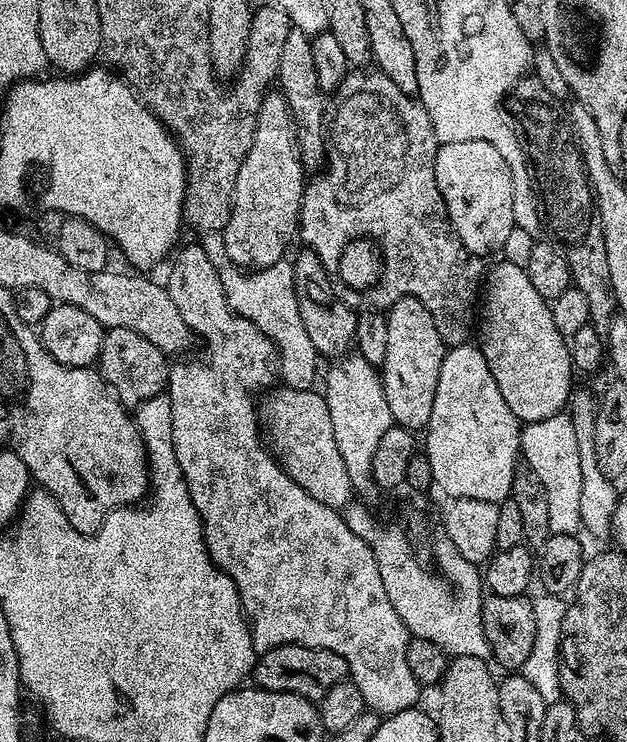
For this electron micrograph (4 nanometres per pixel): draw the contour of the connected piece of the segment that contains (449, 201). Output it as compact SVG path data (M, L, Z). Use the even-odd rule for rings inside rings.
M467 140L441 144L433 164L437 188L445 200L449 217L455 217L460 224L464 240L471 245L477 257L487 252L503 249L512 228L517 227L514 216L514 182L506 158L498 154L490 142Z

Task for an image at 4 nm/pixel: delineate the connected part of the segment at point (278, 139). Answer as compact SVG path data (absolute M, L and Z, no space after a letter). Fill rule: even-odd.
M269 91L257 116L256 133L249 153L240 163L232 191L232 213L222 229L226 254L237 268L268 268L285 259L284 247L288 244L288 235L291 232L293 235L298 228L305 185L306 169L297 152L292 112L279 91Z

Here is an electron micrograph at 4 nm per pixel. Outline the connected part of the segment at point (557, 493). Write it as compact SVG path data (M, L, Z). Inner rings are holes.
M561 410L554 413L550 418L525 423L520 429L520 456L529 471L541 483L542 490L545 491L546 503L549 506L549 533L556 528L556 524L560 524L560 528L578 528L580 503L582 502L582 482L584 479L582 478L578 438L572 425L571 415L567 411Z

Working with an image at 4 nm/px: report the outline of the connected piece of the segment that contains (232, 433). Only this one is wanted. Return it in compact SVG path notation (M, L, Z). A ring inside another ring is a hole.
M169 368L166 393L170 398L170 410L173 412L174 454L176 461L180 463L184 480L188 483L188 493L194 502L196 513L200 515L200 522L204 525L204 545L208 551L208 557L234 582L240 595L240 607L251 631L252 645L256 653L268 652L280 644L301 644L311 648L325 648L346 658L348 676L352 683L358 686L358 690L362 690L364 703L371 711L387 718L407 708L417 707L421 703L419 700L422 685L414 678L410 670L410 662L406 662L410 633L408 627L402 622L402 618L398 618L398 610L394 610L386 594L386 586L382 586L382 574L378 574L378 562L370 546L358 534L351 532L350 526L337 509L328 508L322 502L316 501L298 484L292 488L295 482L288 484L290 477L284 480L287 473L280 476L284 470L276 472L277 457L271 451L264 456L268 448L262 452L260 452L262 448L256 448L257 440L262 438L258 431L258 416L248 416L248 412L240 408L240 388L236 388L236 380L232 380L232 376L216 376L216 368L212 368L212 376L208 376L208 368L180 368L180 372L173 372Z

